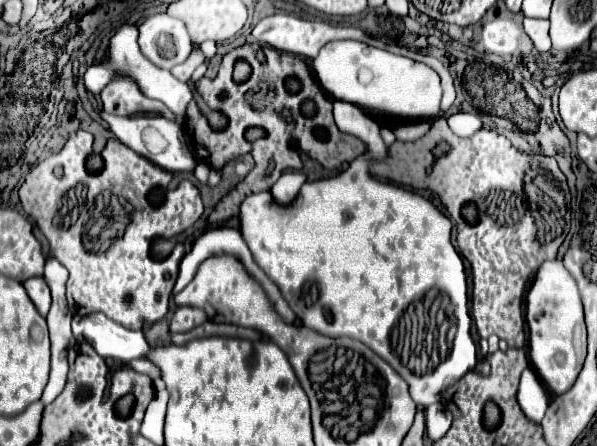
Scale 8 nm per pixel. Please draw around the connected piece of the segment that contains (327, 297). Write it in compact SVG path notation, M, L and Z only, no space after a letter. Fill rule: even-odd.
M334 102L334 118L342 132L360 136L368 144L368 154L356 158L348 170L343 170L326 180L306 182L300 188L298 198L288 206L272 204L268 192L252 194L240 204L240 232L254 254L256 264L266 272L266 276L280 288L282 296L288 300L290 308L296 312L296 318L302 326L312 328L328 338L354 338L374 350L384 358L410 386L412 400L420 406L430 406L440 402L442 392L466 376L468 370L474 370L478 362L478 350L470 336L472 318L468 312L468 282L464 262L452 246L450 220L438 212L432 202L418 196L417 193L399 185L386 184L368 174L368 160L386 158L386 144L382 142L378 130L380 124L370 118L364 110ZM428 290L446 292L454 312L456 312L456 336L452 338L452 348L448 356L432 370L422 376L412 374L390 348L390 332L396 326L396 320L406 312L408 304L420 300Z

